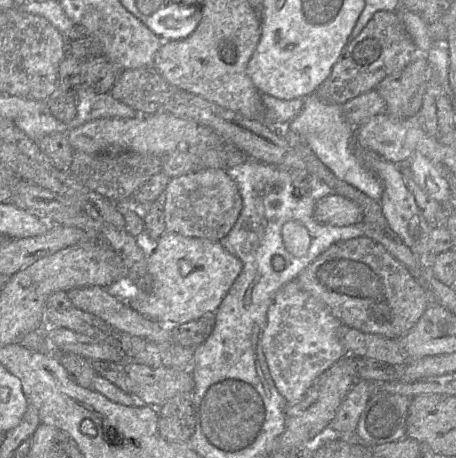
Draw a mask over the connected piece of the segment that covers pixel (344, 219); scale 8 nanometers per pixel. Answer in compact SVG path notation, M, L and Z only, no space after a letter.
M331 194L317 200L313 216L320 224L344 227L359 224L362 212L355 202Z

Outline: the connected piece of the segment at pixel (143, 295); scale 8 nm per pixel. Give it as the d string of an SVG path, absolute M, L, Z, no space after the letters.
M165 232L154 246L150 246L147 255L147 269L152 278L152 286L149 290L136 286L136 294L126 303L145 317L167 325L168 329L215 312L243 268L241 260L230 254L219 241L186 237L172 232Z

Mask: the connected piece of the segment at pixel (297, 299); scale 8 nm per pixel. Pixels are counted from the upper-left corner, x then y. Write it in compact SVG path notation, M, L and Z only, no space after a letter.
M294 279L285 284L275 295L267 313L267 325L261 343L270 376L274 385L288 405L298 402L315 380L345 355L339 338L343 324L334 317L327 306L304 290Z

